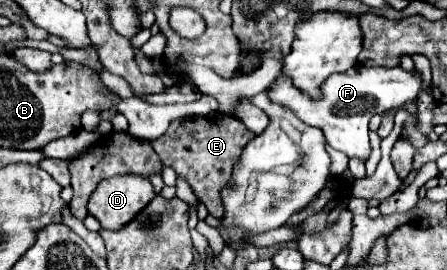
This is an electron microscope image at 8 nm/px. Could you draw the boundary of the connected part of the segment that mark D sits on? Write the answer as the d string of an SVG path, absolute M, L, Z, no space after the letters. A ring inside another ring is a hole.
M121 175L103 179L89 199L89 215L93 215L103 229L123 229L129 219L155 197L151 183L145 177Z

